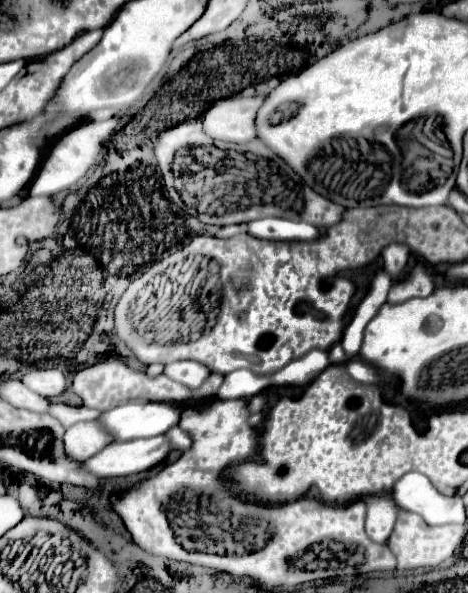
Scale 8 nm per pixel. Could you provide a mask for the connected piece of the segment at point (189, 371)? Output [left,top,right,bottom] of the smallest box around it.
[167,361,209,387]

